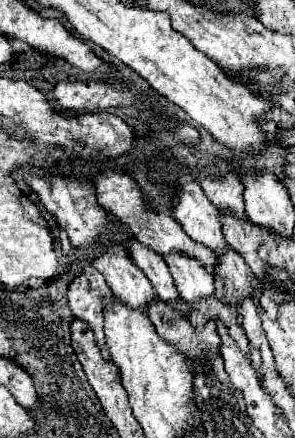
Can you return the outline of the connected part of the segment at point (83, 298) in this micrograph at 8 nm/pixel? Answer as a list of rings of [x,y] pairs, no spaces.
[[[76,276],[70,284],[68,284],[68,306],[72,310],[72,314],[84,322],[88,322],[88,326],[92,328],[92,332],[96,334],[96,342],[100,346],[100,352],[110,360],[110,352],[104,344],[104,304],[106,298],[110,298],[112,292],[106,286],[104,278],[96,278],[96,276]]]

